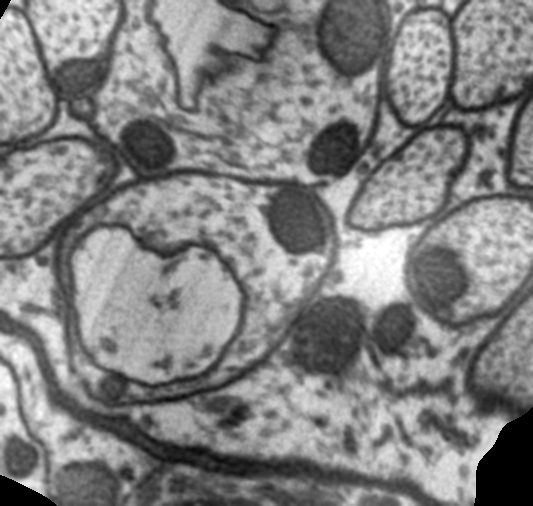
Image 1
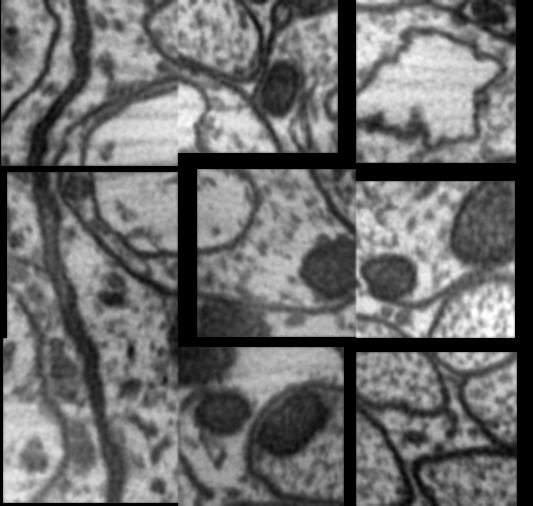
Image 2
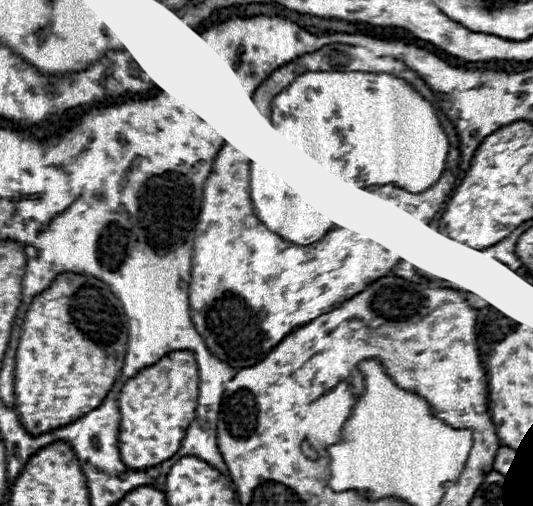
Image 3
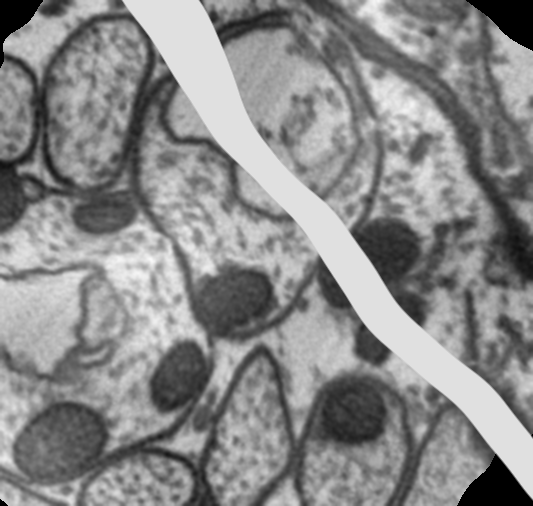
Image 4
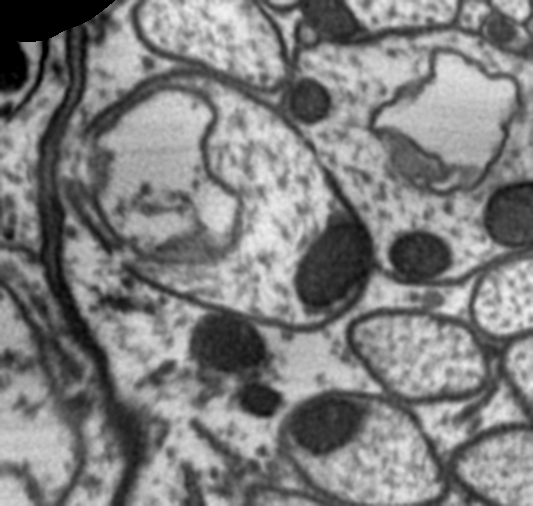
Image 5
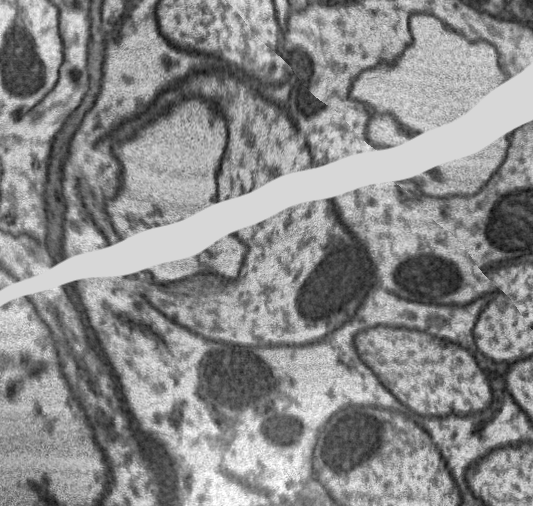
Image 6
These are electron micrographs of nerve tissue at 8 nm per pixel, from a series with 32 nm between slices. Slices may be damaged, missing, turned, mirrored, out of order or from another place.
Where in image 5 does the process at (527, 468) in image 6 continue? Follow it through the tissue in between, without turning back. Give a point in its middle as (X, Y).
(518, 471)

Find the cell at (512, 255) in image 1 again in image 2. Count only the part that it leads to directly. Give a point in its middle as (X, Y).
(315, 443)

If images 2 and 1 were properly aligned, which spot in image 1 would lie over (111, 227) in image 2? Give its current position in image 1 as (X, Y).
(166, 381)

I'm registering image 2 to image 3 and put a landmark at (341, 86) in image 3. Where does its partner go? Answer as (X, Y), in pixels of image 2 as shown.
(110, 184)

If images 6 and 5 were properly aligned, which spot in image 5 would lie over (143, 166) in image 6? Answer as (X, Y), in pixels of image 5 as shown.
(127, 145)

